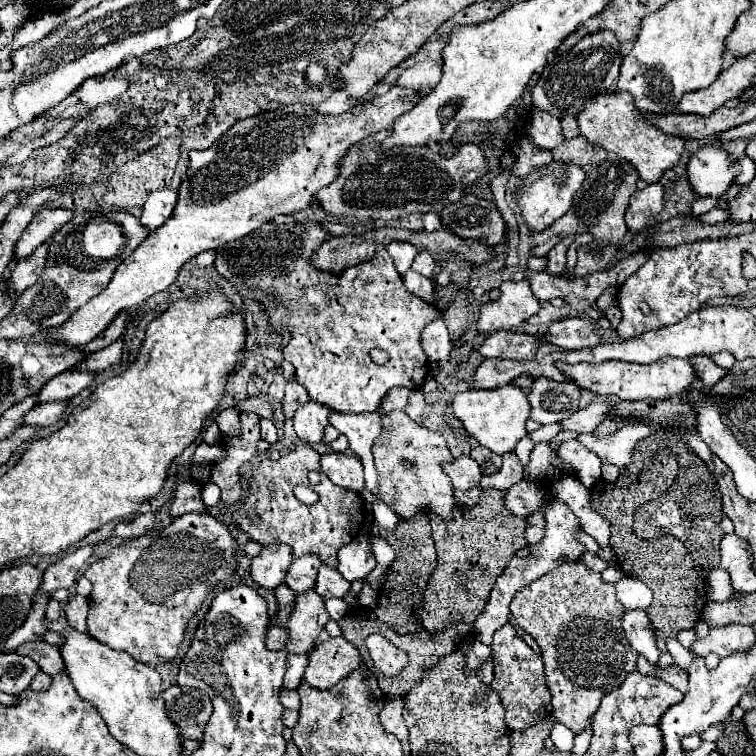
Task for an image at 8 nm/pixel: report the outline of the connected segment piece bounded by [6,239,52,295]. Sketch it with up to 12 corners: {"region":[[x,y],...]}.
{"region":[[42,243],[32,257],[18,261],[6,281],[10,293],[20,295],[44,273],[48,247]]}

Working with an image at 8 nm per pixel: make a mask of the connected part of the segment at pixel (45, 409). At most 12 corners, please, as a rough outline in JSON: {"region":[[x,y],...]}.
{"region":[[68,401],[38,403],[24,423],[48,427],[62,419]]}

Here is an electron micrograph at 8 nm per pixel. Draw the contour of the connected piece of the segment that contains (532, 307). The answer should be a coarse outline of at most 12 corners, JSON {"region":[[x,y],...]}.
{"region":[[502,281],[482,303],[478,335],[512,329],[538,313],[528,281]]}

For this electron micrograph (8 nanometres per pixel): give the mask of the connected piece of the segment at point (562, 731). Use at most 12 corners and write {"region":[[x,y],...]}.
{"region":[[554,721],[550,737],[554,747],[572,749],[574,733],[564,723]]}

